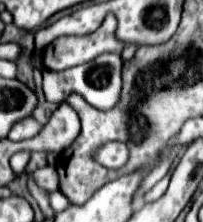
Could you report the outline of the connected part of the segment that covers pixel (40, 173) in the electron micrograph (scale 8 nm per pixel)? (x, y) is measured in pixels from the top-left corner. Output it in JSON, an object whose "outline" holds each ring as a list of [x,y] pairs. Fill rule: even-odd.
{"outline":[[[45,166],[30,174],[36,183],[49,192],[59,189],[59,177],[56,167]]]}

